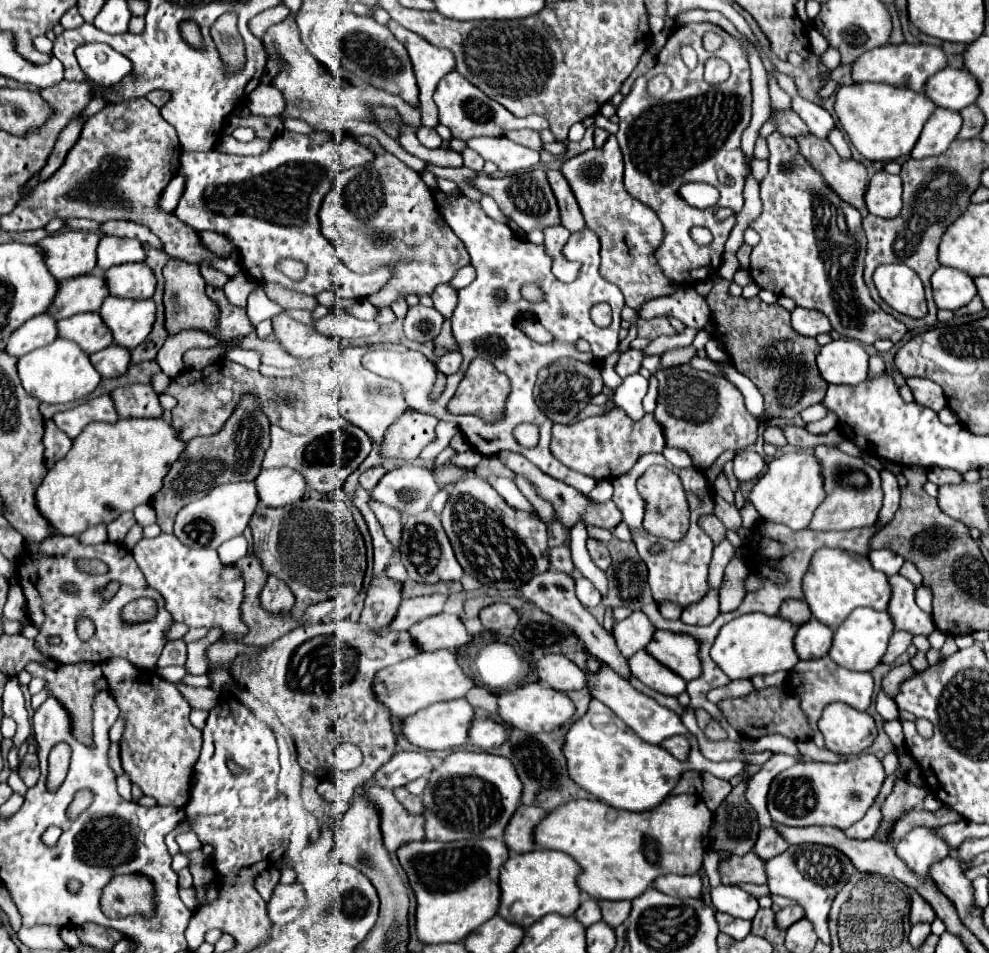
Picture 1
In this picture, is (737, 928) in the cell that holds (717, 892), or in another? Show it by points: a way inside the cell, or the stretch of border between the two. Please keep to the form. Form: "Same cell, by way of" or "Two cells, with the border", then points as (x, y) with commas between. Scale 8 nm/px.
Two cells, with the border (715, 912), (720, 911), (720, 913), (727, 913), (732, 917), (737, 917), (751, 922)

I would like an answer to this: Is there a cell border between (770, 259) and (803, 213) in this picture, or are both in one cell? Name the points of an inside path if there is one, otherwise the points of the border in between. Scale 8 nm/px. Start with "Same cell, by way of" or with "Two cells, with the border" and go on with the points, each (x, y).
Same cell, by way of (791, 251), (808, 241)

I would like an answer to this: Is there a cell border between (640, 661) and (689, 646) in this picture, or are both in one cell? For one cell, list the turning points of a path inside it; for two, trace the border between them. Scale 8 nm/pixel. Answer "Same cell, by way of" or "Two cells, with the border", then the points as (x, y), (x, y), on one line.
Two cells, with the border (646, 648), (652, 657), (661, 661), (662, 665), (680, 675), (687, 682)

